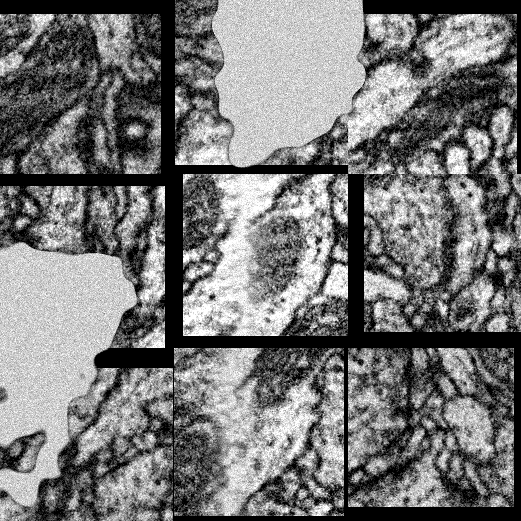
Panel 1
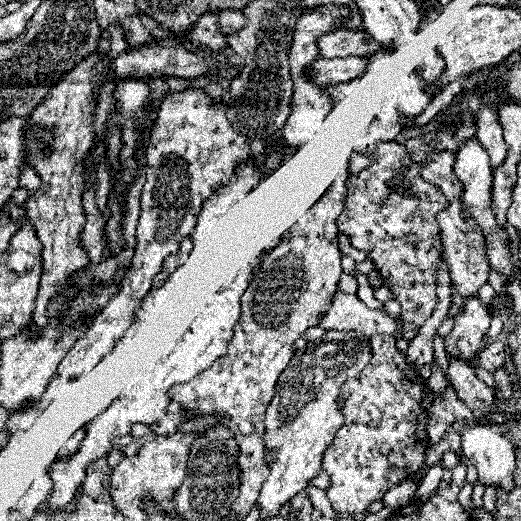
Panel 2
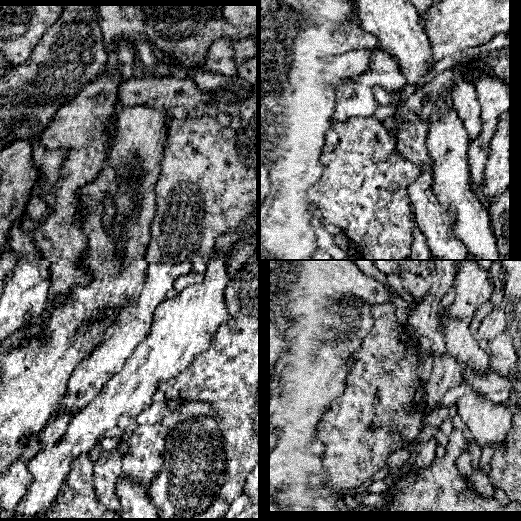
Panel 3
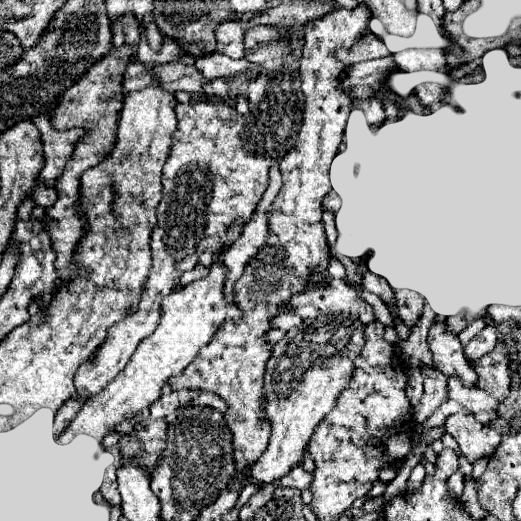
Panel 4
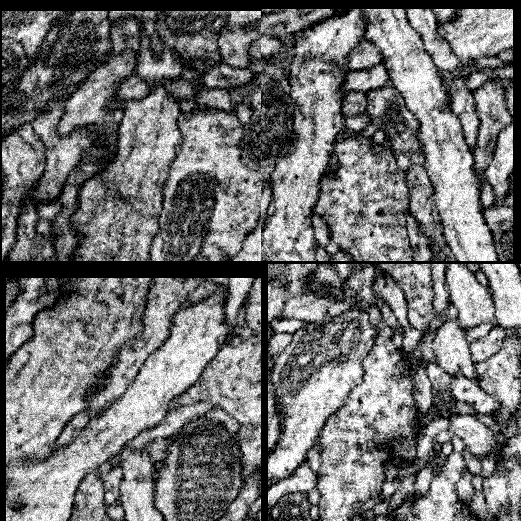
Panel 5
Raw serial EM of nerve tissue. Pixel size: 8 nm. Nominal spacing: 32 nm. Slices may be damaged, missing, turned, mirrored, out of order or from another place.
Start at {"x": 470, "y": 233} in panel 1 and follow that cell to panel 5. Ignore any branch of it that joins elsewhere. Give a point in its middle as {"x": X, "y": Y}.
{"x": 422, "y": 190}

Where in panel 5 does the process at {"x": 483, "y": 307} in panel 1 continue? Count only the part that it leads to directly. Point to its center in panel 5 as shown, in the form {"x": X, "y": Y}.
{"x": 474, "y": 304}

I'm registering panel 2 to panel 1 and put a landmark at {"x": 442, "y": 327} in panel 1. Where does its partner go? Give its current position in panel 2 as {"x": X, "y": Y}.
{"x": 436, "y": 360}

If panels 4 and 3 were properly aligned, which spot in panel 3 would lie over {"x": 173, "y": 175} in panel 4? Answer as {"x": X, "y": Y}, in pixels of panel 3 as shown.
{"x": 166, "y": 190}

